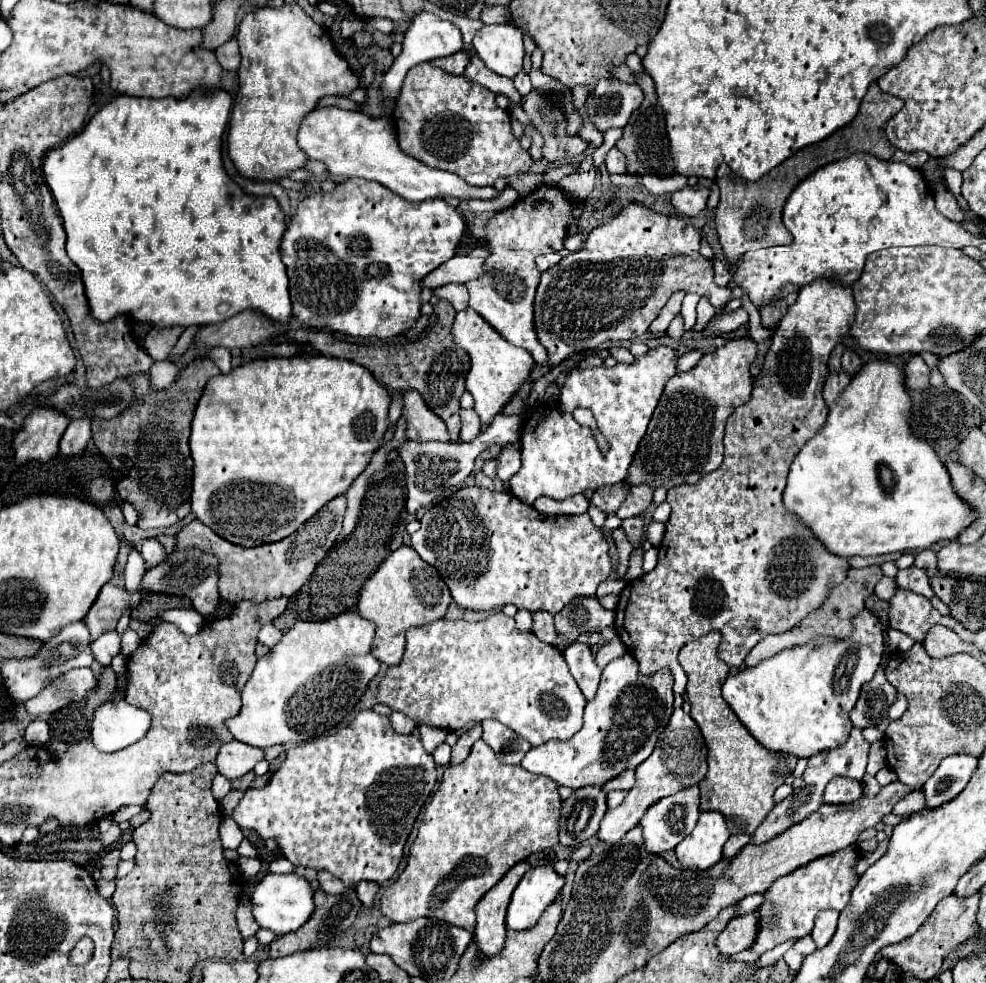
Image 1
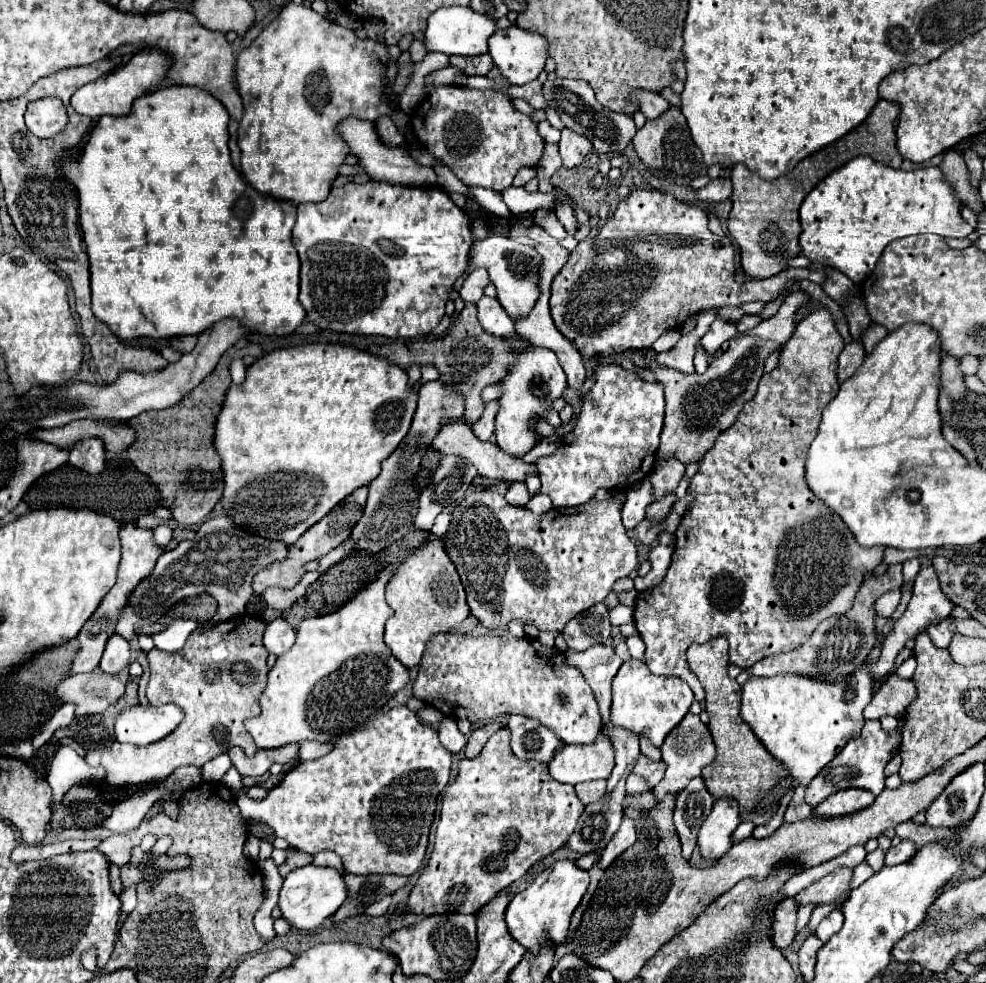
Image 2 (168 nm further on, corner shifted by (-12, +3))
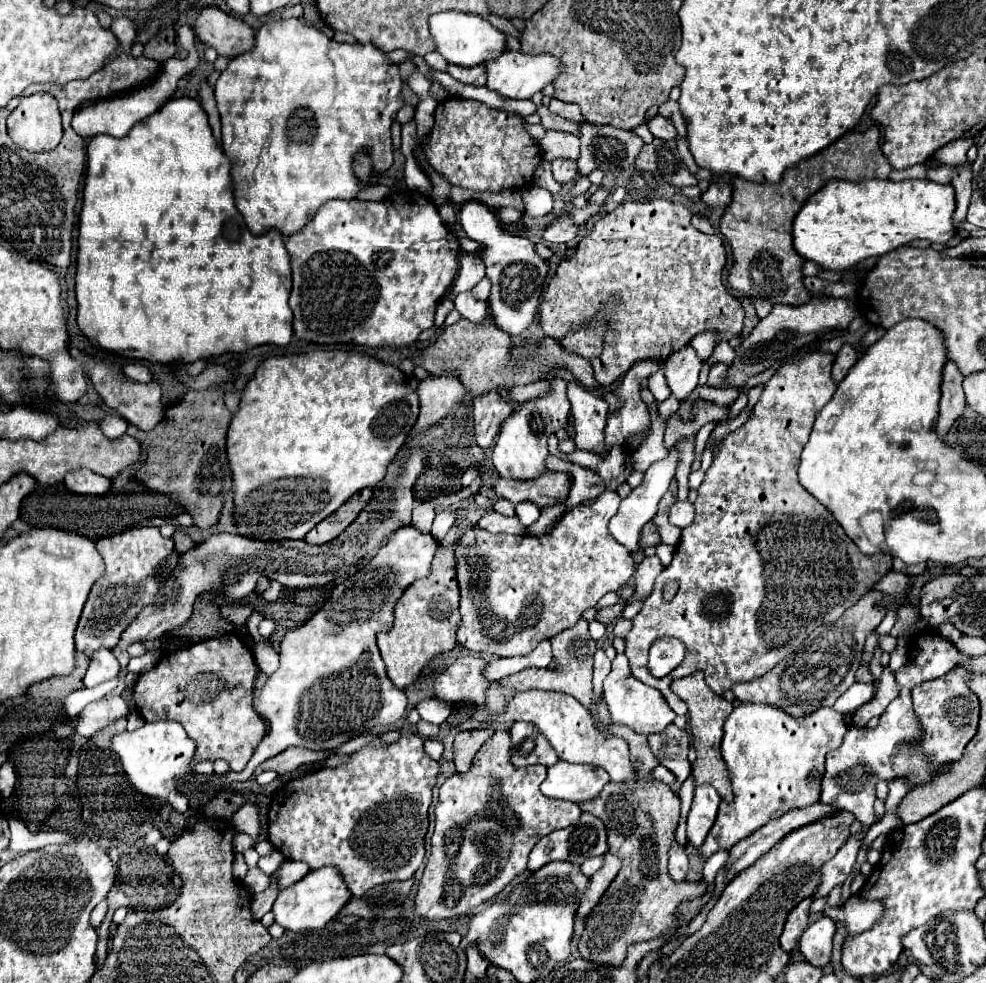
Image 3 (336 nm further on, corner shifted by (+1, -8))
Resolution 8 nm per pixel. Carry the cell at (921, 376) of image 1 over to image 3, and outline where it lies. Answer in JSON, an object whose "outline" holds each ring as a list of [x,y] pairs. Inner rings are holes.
{"outline":[[[947,360],[943,368],[943,382],[941,382],[941,406],[939,406],[939,420],[935,426],[937,436],[943,440],[951,428],[951,424],[963,414],[965,408],[965,392],[961,388],[963,374],[957,370],[953,360]]]}

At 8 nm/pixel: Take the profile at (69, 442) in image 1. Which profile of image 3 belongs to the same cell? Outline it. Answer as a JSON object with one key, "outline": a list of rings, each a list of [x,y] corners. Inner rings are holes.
{"outline":[[[73,470],[65,474],[65,486],[75,494],[103,494],[109,490],[111,480],[105,476],[97,476],[91,470]]]}

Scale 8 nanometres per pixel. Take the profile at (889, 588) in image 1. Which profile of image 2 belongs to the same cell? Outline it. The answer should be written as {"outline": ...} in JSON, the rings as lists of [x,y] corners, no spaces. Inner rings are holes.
{"outline":[[[900,591],[886,593],[886,595],[882,595],[882,597],[876,601],[876,613],[878,613],[880,617],[890,617],[890,615],[896,611],[898,603],[900,603]]]}

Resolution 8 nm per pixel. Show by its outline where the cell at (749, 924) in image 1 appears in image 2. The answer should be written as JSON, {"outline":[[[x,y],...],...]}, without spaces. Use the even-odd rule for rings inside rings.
{"outline":[[[788,897],[774,911],[774,935],[772,935],[772,941],[774,941],[774,945],[778,949],[784,949],[784,947],[792,945],[794,937],[798,935],[796,909],[798,909],[796,897]]]}

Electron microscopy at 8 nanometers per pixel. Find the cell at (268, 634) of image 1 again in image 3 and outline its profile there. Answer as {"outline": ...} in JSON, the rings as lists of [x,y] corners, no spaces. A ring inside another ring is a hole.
{"outline":[[[269,638],[253,644],[253,656],[255,656],[255,662],[257,662],[259,670],[265,672],[265,674],[275,672],[277,666],[279,666],[279,654],[273,648],[273,644],[271,644]]]}

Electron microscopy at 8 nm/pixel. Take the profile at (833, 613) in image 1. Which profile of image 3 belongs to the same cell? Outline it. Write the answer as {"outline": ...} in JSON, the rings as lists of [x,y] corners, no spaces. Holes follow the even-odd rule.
{"outline":[[[891,570],[873,588],[875,590],[869,590],[867,594],[863,594],[855,606],[845,610],[841,620],[833,624],[825,624],[817,628],[813,634],[809,634],[803,640],[803,644],[793,654],[789,654],[785,662],[779,662],[771,672],[751,682],[733,684],[731,690],[737,696],[737,700],[765,702],[765,704],[785,710],[787,714],[793,714],[795,718],[801,714],[813,712],[821,706],[835,704],[835,700],[855,682],[855,670],[859,668],[859,662],[861,662],[865,636],[873,628],[877,628],[885,616],[885,594],[883,592],[889,592],[895,598],[905,596],[909,588],[909,578],[907,574]]]}

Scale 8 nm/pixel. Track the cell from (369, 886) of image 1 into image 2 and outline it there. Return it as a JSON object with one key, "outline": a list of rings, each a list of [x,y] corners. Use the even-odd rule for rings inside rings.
{"outline":[[[386,897],[386,899],[380,899],[380,901],[372,903],[372,905],[366,909],[366,915],[380,917],[380,915],[384,915],[384,913],[388,911],[388,905],[390,905],[390,897]]]}

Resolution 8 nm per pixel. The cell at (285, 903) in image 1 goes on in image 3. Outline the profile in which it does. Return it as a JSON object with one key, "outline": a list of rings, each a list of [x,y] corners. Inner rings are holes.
{"outline":[[[321,868],[321,870],[311,870],[305,878],[301,878],[299,882],[283,888],[279,892],[279,898],[273,904],[273,914],[275,914],[275,922],[279,926],[283,926],[285,930],[291,932],[305,932],[305,930],[321,930],[325,928],[325,924],[329,920],[333,920],[341,906],[349,900],[351,892],[345,886],[341,872],[337,868]]]}

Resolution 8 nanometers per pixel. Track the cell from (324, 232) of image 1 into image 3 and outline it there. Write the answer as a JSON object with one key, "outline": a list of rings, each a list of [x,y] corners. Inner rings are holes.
{"outline":[[[407,192],[407,194],[395,194],[393,198],[385,198],[379,202],[371,200],[329,200],[325,206],[317,210],[317,214],[311,218],[305,228],[299,232],[291,234],[287,238],[287,252],[291,258],[291,270],[293,270],[293,290],[289,298],[289,306],[293,310],[293,332],[307,342],[319,342],[319,344],[341,344],[341,342],[353,342],[369,348],[377,346],[405,346],[417,340],[417,336],[433,326],[433,316],[435,316],[435,306],[437,302],[449,292],[457,270],[459,270],[459,240],[455,234],[451,234],[445,224],[441,222],[441,216],[437,212],[437,206],[423,194]]]}

